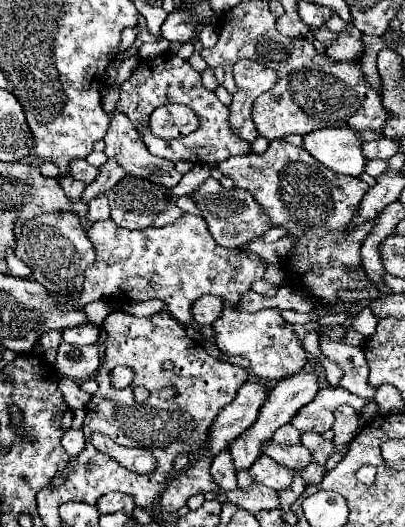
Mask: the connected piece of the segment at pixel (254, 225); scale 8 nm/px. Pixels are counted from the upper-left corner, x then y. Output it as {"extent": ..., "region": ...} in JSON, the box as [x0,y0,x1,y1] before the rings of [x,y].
{"extent":[190,177,270,249],"region":[[[208,177],[190,197],[198,205],[204,221],[208,223],[208,231],[212,233],[216,243],[222,247],[230,247],[230,249],[242,247],[244,243],[250,243],[250,241],[262,237],[270,229],[270,223],[266,223],[266,213],[262,211],[262,207],[258,207],[258,203],[254,203],[254,199],[248,191],[242,191],[236,187],[224,189],[220,185],[220,181]]]}

